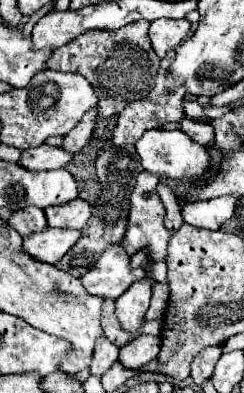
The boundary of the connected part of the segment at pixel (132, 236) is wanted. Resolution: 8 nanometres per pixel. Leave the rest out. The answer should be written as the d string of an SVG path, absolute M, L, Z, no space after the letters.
M141 173L137 177L137 183L135 183L135 189L131 193L131 211L129 211L129 227L127 227L127 233L125 233L125 239L121 241L121 245L127 247L129 255L135 255L137 251L143 251L147 249L149 251L149 257L153 261L165 261L167 259L167 245L169 245L169 239L171 239L171 233L165 229L165 207L163 207L163 201L161 197L157 195L157 177L155 175L149 175L149 173Z

